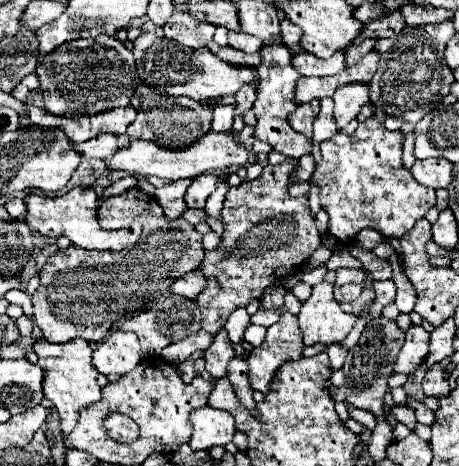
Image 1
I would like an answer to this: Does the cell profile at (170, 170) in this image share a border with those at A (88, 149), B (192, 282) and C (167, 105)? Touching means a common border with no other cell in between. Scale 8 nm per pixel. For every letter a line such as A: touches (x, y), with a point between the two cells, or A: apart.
A: touches (112, 155)
B: apart
C: touches (171, 147)

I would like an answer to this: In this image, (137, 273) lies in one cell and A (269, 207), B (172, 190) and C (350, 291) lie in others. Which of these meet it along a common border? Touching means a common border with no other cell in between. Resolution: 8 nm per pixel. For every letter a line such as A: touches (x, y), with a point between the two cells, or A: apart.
A: touches (202, 259)
B: touches (162, 211)
C: apart

